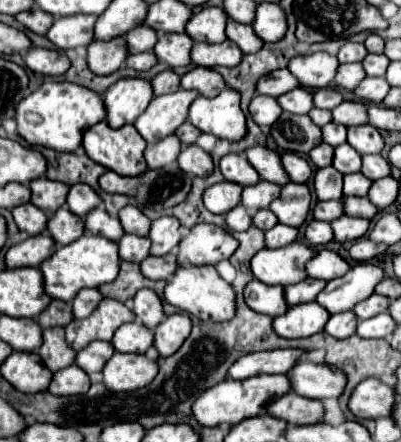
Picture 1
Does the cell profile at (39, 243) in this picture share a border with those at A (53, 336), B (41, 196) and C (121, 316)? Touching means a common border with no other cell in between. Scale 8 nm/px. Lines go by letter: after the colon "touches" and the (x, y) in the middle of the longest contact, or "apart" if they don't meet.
A: apart
B: apart
C: apart

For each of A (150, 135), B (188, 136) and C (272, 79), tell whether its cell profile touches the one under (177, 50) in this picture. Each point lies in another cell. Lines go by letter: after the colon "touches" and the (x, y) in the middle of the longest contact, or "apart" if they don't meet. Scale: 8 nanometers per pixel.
A: apart
B: apart
C: apart

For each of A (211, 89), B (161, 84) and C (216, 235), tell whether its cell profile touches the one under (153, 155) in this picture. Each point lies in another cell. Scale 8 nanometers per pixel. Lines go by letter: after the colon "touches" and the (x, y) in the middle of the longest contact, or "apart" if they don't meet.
A: apart
B: apart
C: apart

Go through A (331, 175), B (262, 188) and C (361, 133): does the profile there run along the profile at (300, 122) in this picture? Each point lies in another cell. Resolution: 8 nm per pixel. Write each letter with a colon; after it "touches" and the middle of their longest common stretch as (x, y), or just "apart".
A: apart
B: apart
C: apart

